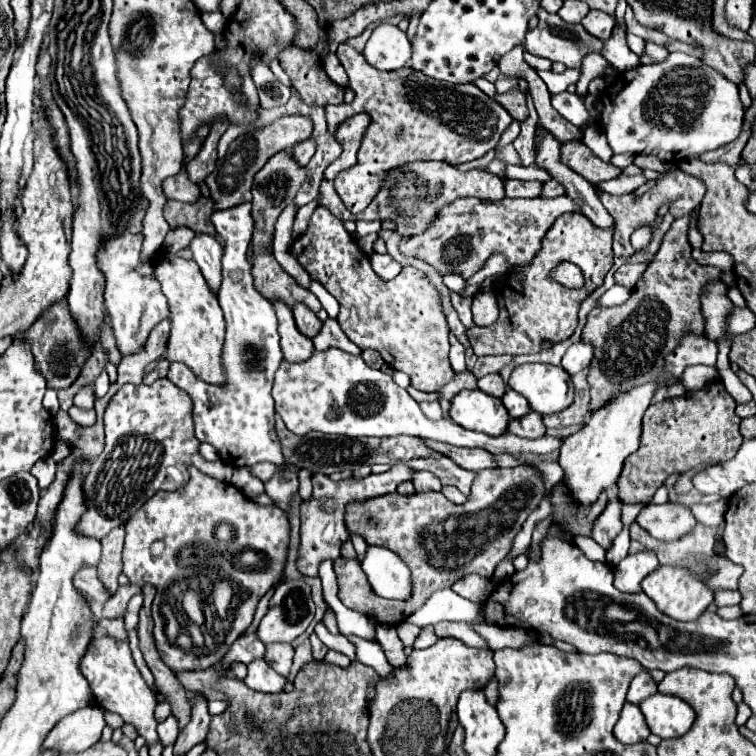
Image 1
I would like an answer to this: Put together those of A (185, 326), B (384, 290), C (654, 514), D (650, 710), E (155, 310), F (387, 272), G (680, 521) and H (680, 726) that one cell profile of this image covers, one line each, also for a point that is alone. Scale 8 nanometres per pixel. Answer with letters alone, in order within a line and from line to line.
A
B
C G
D H
E
F

